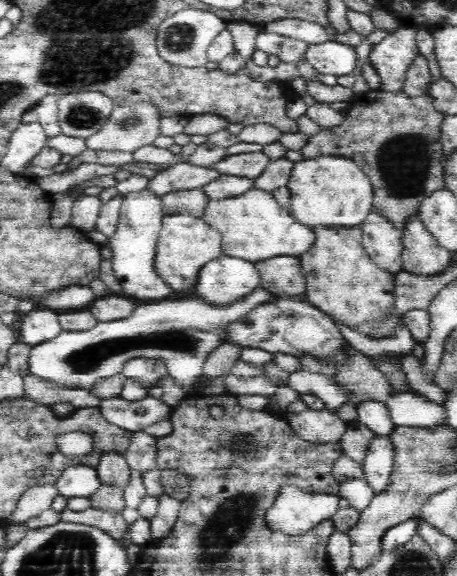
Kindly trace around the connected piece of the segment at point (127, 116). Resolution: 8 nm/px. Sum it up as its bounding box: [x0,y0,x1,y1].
[86,103,162,153]

